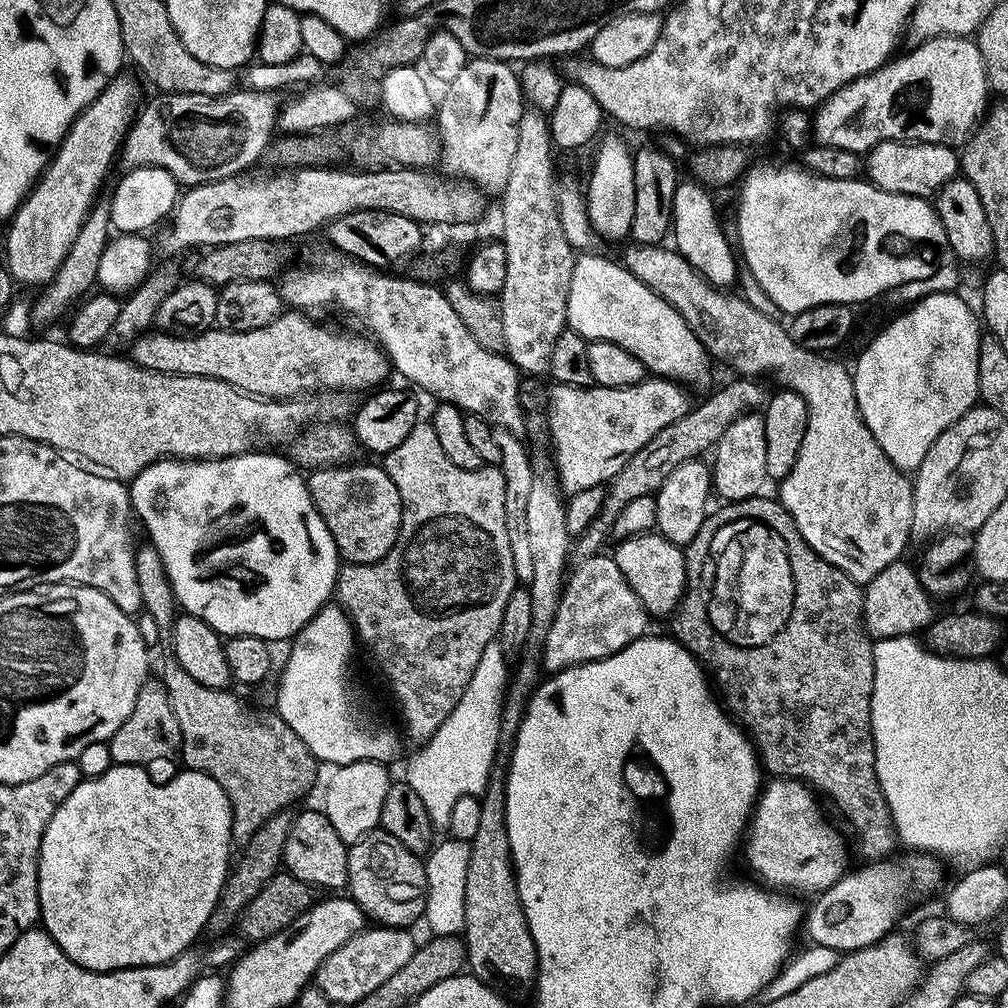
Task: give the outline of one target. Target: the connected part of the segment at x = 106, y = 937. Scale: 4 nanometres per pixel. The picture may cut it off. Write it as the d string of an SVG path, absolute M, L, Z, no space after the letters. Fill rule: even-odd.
M118 764L106 770L106 774L81 779L80 785L56 807L56 813L50 818L40 843L39 923L43 931L47 932L54 942L58 942L58 946L71 960L78 962L83 968L90 969L91 972L117 972L120 968L141 968L147 964L164 964L167 960L173 960L178 954L193 947L197 943L196 935L207 929L210 914L220 900L220 891L224 888L225 880L228 879L230 871L228 848L230 849L232 844L232 811L222 786L218 786L214 778L191 770L180 770L169 784L155 784L148 777L148 772L149 769L144 766Z

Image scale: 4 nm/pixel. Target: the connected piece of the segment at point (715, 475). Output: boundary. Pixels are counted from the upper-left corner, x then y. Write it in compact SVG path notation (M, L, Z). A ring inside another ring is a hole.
M753 410L738 417L722 434L722 438L714 445L716 461L711 461L712 486L715 495L724 502L745 500L751 496L759 496L765 491L764 484L769 483L766 470L766 426L764 417Z

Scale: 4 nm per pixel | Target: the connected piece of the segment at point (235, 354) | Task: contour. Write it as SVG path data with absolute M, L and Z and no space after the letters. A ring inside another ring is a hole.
M284 310L278 318L274 318L274 322L270 322L270 326L245 332L231 332L213 326L207 332L199 332L197 336L172 336L168 332L152 330L136 337L130 356L137 364L155 372L218 378L241 392L266 400L291 400L309 394L353 394L363 388L372 390L383 385L383 380L390 373L390 361L383 348L371 335L356 332L339 332L336 328L319 324L316 318L299 310Z

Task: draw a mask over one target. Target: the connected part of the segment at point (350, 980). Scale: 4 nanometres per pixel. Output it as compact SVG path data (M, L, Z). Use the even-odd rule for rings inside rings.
M368 926L348 942L342 942L326 962L316 972L315 987L326 994L333 1005L348 1004L354 1006L362 998L374 994L382 982L388 981L415 954L418 940L411 936L408 928L386 928L383 926Z

